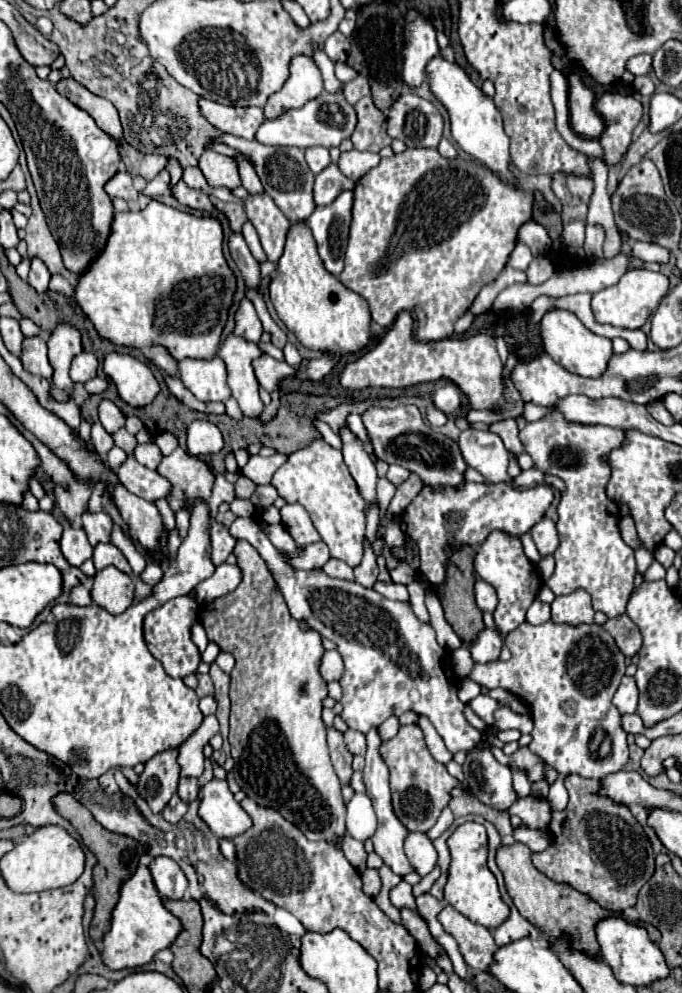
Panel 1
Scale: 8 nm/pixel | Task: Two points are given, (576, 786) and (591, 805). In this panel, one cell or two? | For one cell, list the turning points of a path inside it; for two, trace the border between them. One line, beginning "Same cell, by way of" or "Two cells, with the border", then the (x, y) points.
Same cell, by way of (582, 796)

